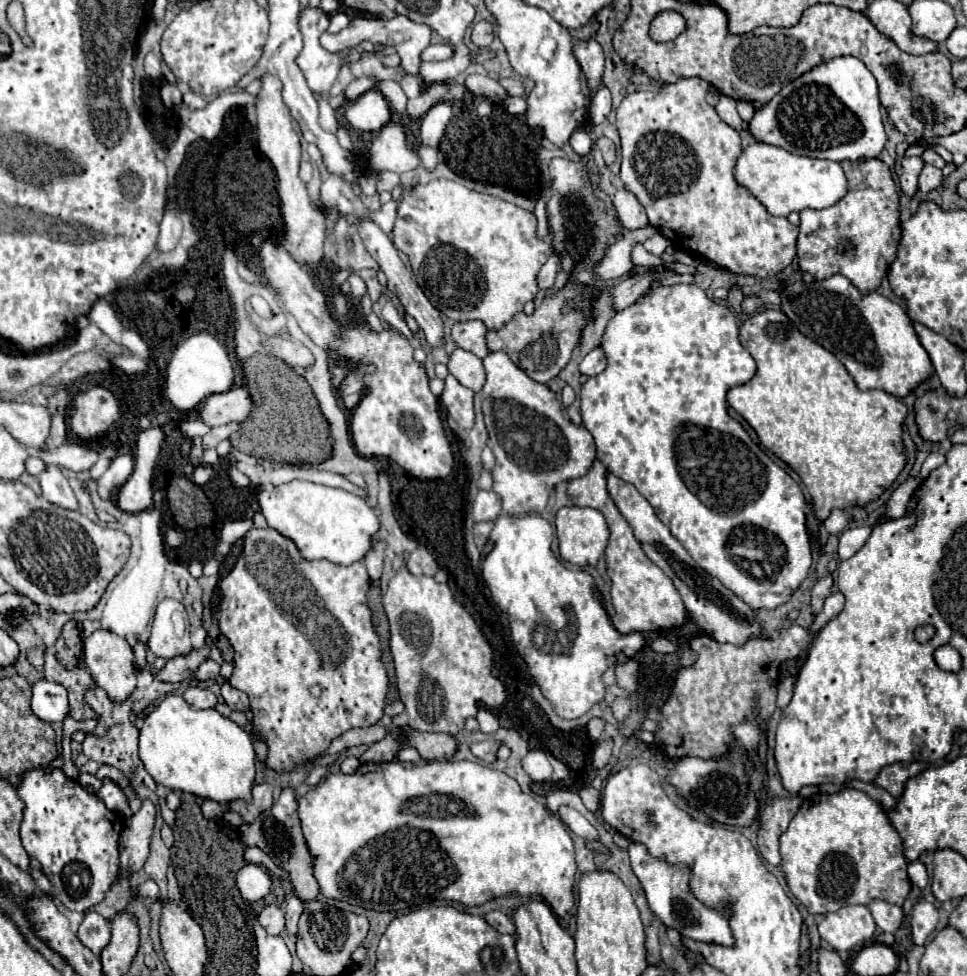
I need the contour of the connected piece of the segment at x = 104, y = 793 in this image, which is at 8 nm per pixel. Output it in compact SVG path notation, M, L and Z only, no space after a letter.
M110 778L102 780L102 788L98 790L98 798L106 804L108 810L112 810L116 814L122 814L124 818L132 818L134 812L128 804L128 798L114 780L110 780Z

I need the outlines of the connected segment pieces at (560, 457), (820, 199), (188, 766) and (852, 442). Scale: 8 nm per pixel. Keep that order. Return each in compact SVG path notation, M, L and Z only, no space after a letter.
M490 352L484 358L484 368L486 368L486 384L482 388L484 394L482 410L490 434L488 446L492 448L496 458L492 472L494 474L492 490L502 498L504 514L540 514L546 508L548 496L558 482L580 478L590 470L596 458L596 444L592 442L592 434L588 434L584 426L576 426L568 418L564 418L562 404L558 402L556 394L548 386L528 378L526 372L520 370L508 358L506 352Z
M756 142L744 148L734 176L768 208L772 216L788 216L790 212L800 212L806 208L822 210L836 204L848 192L848 180L840 162L798 156L780 146L764 142Z
M180 694L166 696L144 718L140 730L140 760L156 784L216 802L252 800L252 786L256 784L254 758L254 746L244 728L214 708L188 708Z
M782 310L752 314L740 326L740 344L752 354L758 370L748 384L728 392L728 404L744 416L770 452L798 472L812 496L814 512L820 522L824 522L834 508L864 508L878 500L884 490L890 490L906 466L902 428L908 408L900 398L882 390L858 390L842 362L818 342L806 338Z

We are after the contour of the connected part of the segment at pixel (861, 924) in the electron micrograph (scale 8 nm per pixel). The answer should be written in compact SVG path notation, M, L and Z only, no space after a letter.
M844 906L836 912L824 914L818 924L822 940L830 944L836 952L860 950L874 938L876 924L866 906Z

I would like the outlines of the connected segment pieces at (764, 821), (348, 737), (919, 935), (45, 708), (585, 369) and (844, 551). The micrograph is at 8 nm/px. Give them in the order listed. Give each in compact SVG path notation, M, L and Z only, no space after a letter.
M766 796L762 802L760 828L758 828L758 850L772 866L780 866L782 862L780 852L778 852L778 838L788 828L800 804L802 800L798 796L778 798L778 800L772 800L770 796Z
M372 724L368 728L356 728L356 730L348 730L346 734L342 734L340 738L336 738L328 750L328 754L338 754L340 750L352 748L352 746L360 746L360 744L374 744L380 738L384 738L386 734L386 726L384 724Z
M920 898L910 916L910 930L914 944L926 944L928 936L936 930L936 924L938 924L938 910L934 908L934 904Z
M40 680L32 686L32 712L44 722L58 722L68 716L68 692L62 684Z
M594 348L590 354L586 354L586 358L580 362L580 372L586 376L596 376L606 368L606 356L602 352L602 348Z
M869 526L847 528L839 538L837 553L841 560L852 557L869 538L872 528Z

